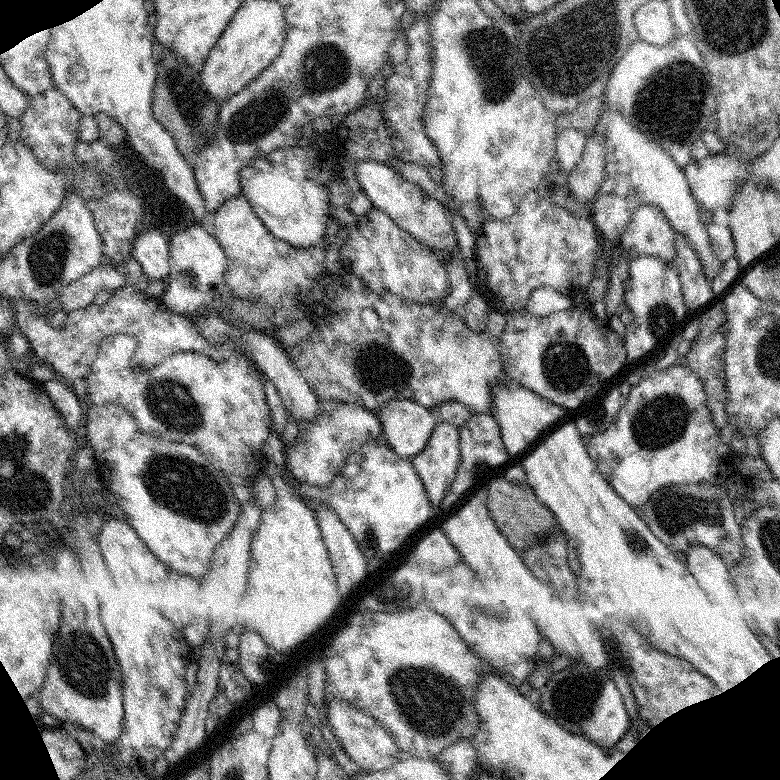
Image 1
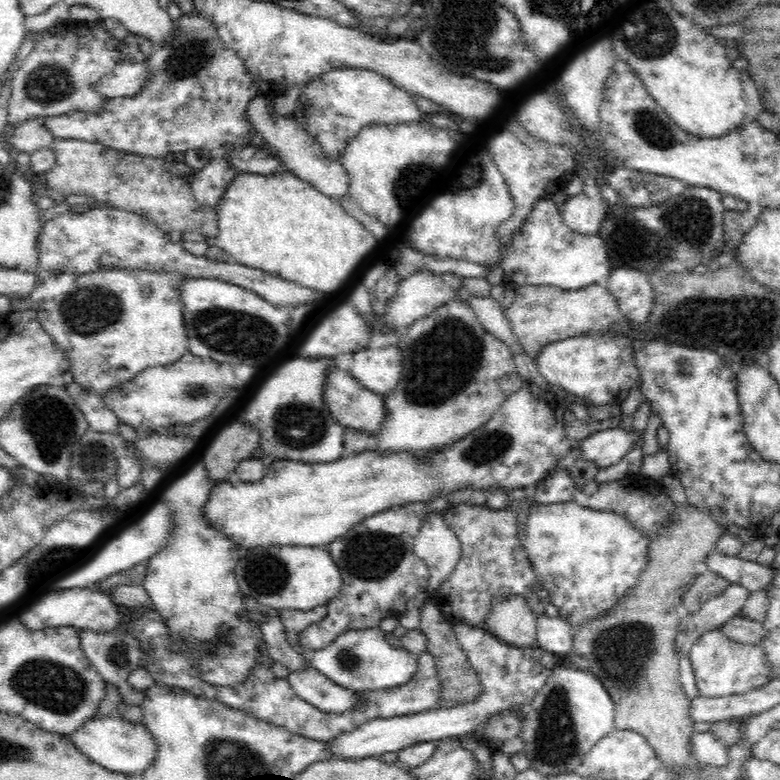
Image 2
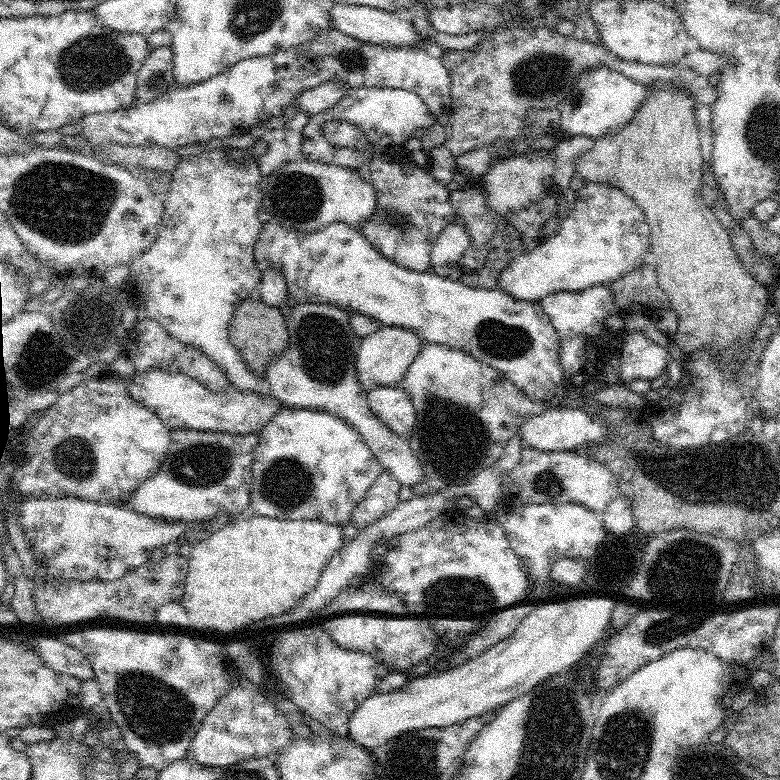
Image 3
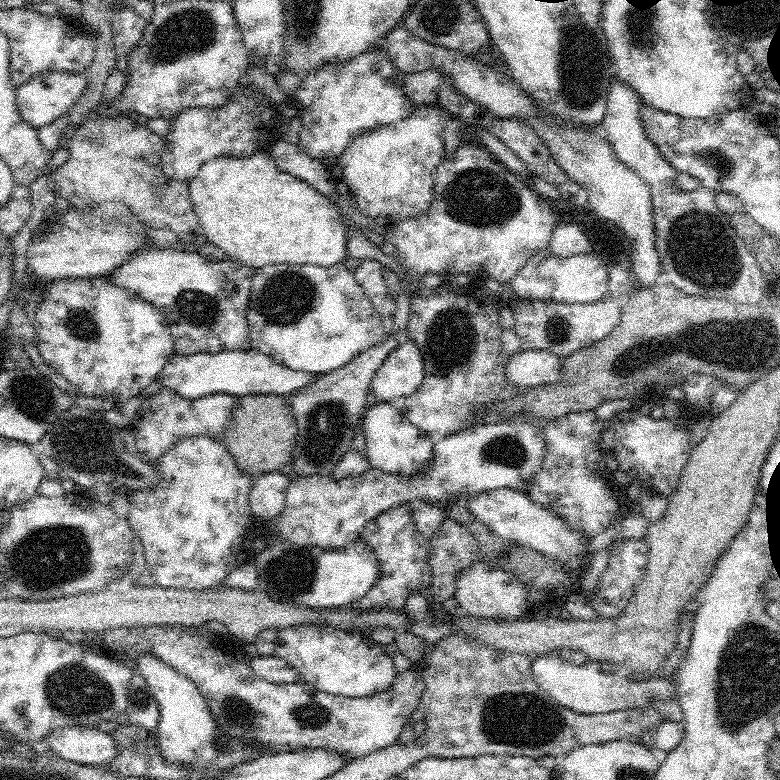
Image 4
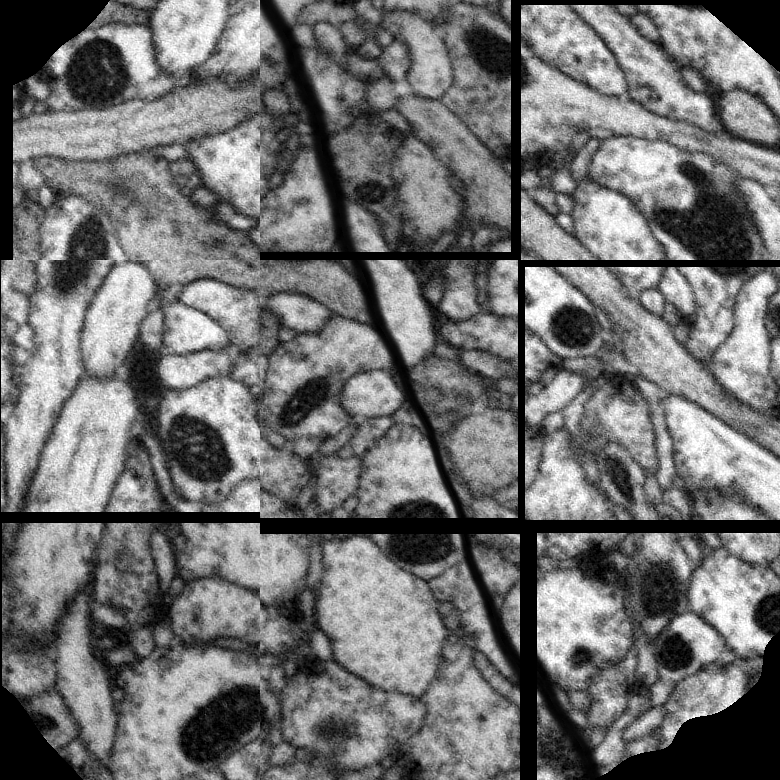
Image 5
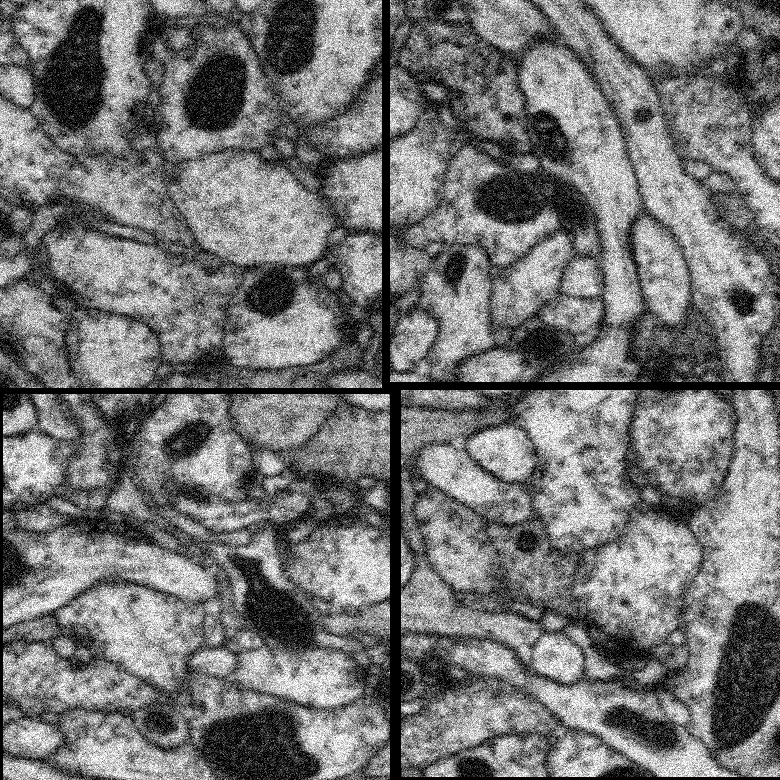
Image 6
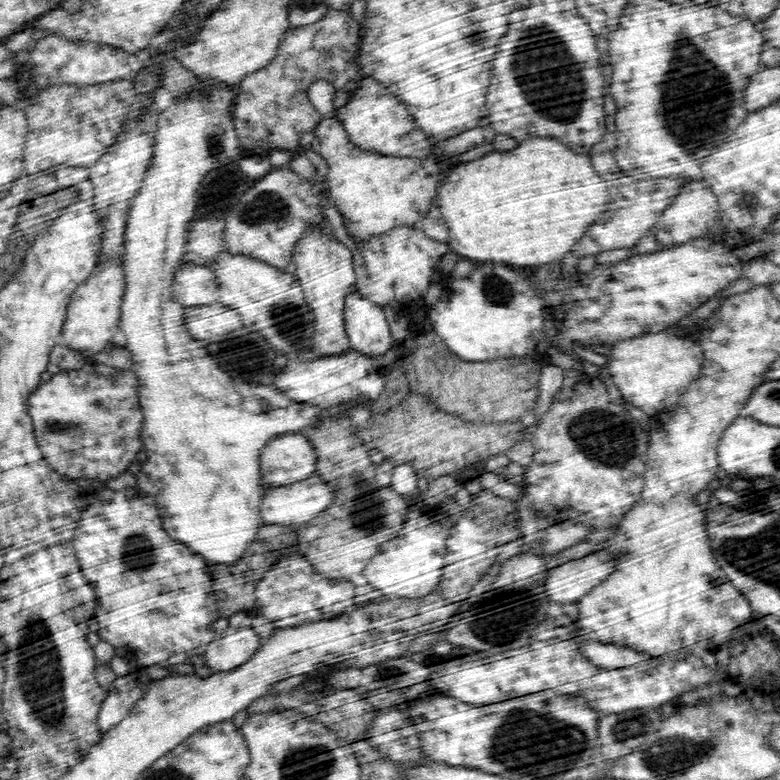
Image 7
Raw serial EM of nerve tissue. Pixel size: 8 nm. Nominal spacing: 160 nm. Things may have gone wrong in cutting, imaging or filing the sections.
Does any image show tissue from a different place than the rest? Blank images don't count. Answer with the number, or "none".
none

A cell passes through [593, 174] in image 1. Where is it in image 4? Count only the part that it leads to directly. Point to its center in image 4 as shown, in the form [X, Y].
[482, 591]

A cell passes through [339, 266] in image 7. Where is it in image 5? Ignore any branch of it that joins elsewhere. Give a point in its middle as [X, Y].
[307, 373]

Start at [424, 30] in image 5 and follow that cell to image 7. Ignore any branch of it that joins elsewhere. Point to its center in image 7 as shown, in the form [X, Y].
[231, 648]

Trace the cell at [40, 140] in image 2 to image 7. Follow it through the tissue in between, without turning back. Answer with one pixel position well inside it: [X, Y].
[768, 85]

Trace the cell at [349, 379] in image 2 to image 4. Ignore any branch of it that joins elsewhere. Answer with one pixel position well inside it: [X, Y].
[395, 446]

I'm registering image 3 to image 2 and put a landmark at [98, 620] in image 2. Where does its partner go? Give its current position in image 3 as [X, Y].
[133, 125]

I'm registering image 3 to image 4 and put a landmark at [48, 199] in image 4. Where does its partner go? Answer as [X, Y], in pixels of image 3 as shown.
[34, 574]

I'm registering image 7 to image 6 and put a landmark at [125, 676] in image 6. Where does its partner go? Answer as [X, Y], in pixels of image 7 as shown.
[671, 672]

